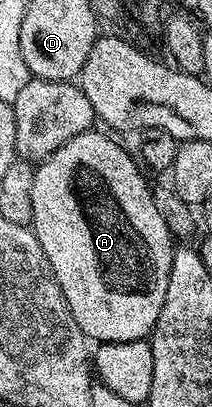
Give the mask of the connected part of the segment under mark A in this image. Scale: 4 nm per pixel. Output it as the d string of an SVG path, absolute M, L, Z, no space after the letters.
M94 128L67 140L67 144L63 144L63 148L59 148L51 156L47 156L45 161L34 169L35 184L31 184L31 212L33 213L31 229L34 236L38 238L39 244L42 245L43 252L46 253L55 280L58 281L59 288L62 289L63 296L66 297L67 304L70 306L71 315L87 339L97 344L145 340L152 334L155 320L159 320L159 308L163 308L163 296L167 296L167 276L171 276L175 239L169 233L159 208L155 208L150 183L145 183L145 178L141 175L142 167L138 165L135 158L135 163L133 163L132 156L115 139L108 138L108 136L113 136L108 133L100 134L99 130Z

